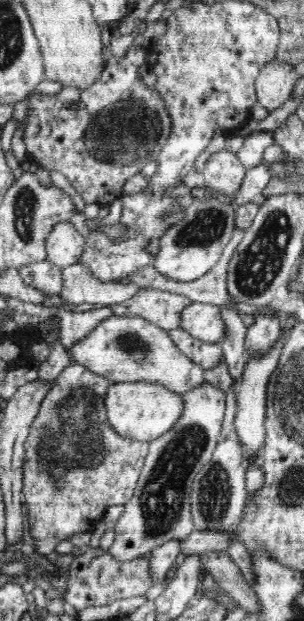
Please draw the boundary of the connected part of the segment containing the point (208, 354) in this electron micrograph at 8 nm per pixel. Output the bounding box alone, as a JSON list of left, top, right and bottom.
[167,329,224,371]

